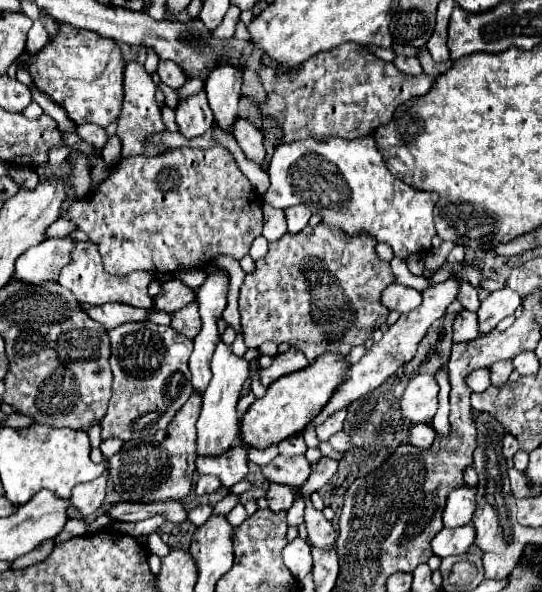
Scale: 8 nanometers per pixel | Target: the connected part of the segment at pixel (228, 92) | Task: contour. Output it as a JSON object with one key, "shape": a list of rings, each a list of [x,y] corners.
{"shape":[[[223,64],[211,72],[205,84],[209,106],[215,116],[215,126],[227,134],[231,134],[231,122],[239,118],[237,104],[241,98],[241,72],[241,68]]]}

